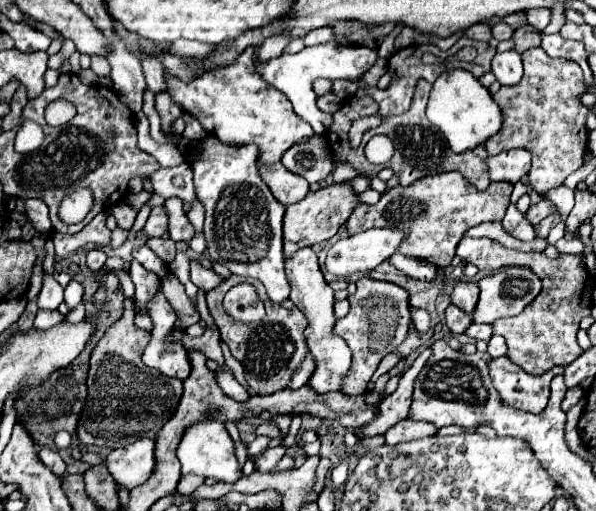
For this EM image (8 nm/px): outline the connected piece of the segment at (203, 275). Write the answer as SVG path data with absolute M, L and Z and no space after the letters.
M191 261L191 281L193 281L199 289L203 289L205 293L209 293L209 291L213 291L215 287L219 287L219 285L225 281L225 277L217 275L213 269L201 267L197 261Z

